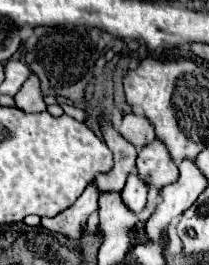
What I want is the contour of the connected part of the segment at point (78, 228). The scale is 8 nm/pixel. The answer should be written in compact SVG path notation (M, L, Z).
M90 182L72 206L68 206L66 210L62 210L60 214L56 214L52 218L48 218L48 216L42 218L42 226L48 230L66 234L70 238L80 238L84 222L98 208L98 196L100 196L100 192L98 192L96 184Z

